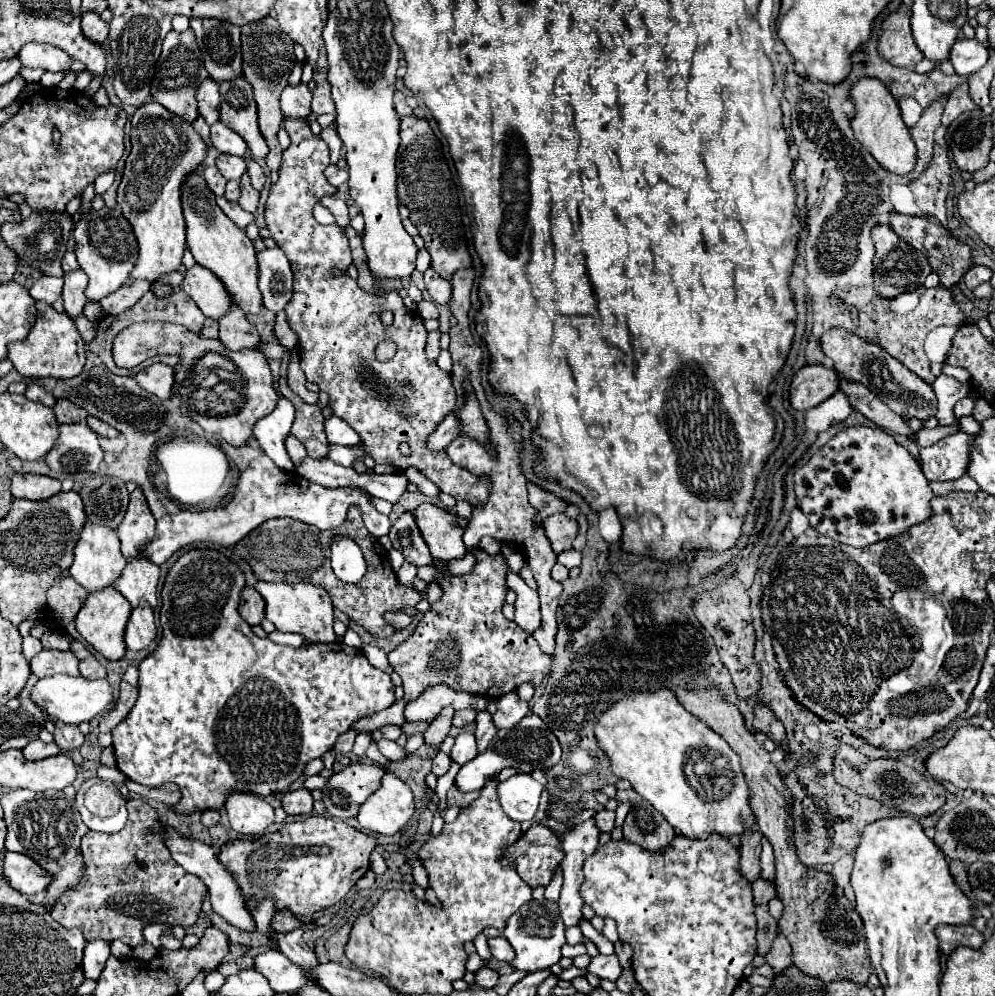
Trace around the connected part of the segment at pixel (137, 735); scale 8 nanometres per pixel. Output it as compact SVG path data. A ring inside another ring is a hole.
M193 548L189 552L185 552L169 570L165 584L163 584L163 592L161 592L161 612L159 612L159 622L163 628L163 636L159 646L153 650L153 654L149 654L141 664L139 664L139 698L133 706L133 710L129 712L129 716L119 722L119 726L115 726L113 734L113 750L115 750L115 760L117 760L117 768L133 782L145 784L145 786L161 786L165 782L175 782L181 790L181 802L177 806L173 806L177 812L203 812L203 810L211 810L211 808L221 808L223 806L223 798L227 798L227 790L245 790L245 792L253 792L259 796L269 796L269 794L277 794L289 788L289 784L293 784L301 774L303 768L309 760L313 758L321 758L327 750L331 750L337 742L337 738L347 732L351 728L351 724L367 714L379 712L389 708L395 702L395 686L389 678L387 672L371 666L367 662L367 658L363 656L361 650L357 648L349 648L343 642L333 642L333 644L307 644L301 648L279 648L275 642L271 642L269 638L257 638L251 630L251 626L247 622L243 622L243 618L239 618L239 596L241 590L245 588L245 574L241 572L241 568L229 560L225 554L221 554L219 550L213 548Z

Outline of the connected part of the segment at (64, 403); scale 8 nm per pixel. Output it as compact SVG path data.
M57 400L53 406L53 412L59 424L75 424L87 418L87 412L79 406L73 406L69 400Z

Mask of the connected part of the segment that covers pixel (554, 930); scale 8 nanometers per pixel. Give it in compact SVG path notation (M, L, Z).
M547 898L529 900L509 918L503 936L509 940L509 944L517 954L515 960L511 962L513 968L527 970L527 972L551 968L561 960L561 948L565 944L565 926L563 926L563 920L559 918L557 902L551 902Z

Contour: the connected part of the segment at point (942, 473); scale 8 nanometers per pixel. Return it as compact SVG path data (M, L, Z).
M965 432L947 436L929 448L921 448L919 464L927 480L957 480L965 474L971 450L971 436Z

